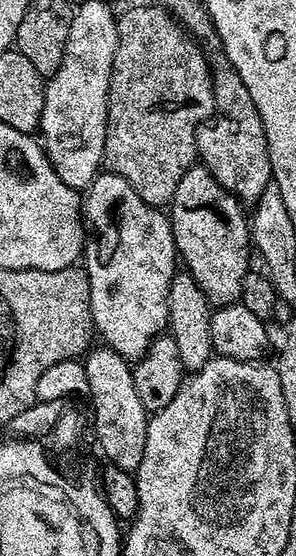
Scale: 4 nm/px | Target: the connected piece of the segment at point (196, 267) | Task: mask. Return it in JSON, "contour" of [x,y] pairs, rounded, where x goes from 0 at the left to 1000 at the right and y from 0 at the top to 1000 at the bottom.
{"contour":[[[655,293],[605,322],[564,388],[584,408],[601,464],[659,509],[672,509],[672,523],[699,531],[709,550],[811,543],[821,502],[848,487],[848,397],[831,371],[770,347],[689,297]]]}

